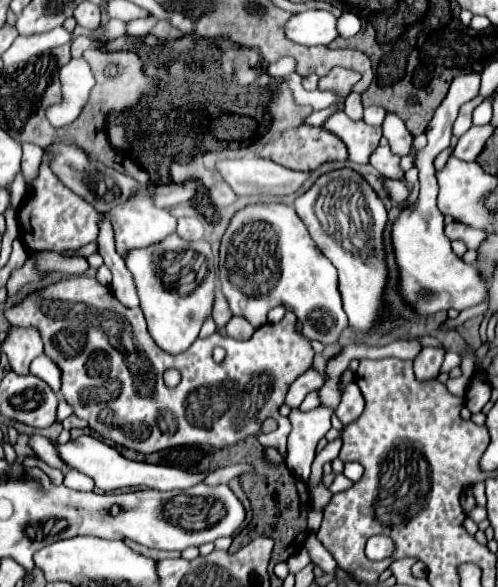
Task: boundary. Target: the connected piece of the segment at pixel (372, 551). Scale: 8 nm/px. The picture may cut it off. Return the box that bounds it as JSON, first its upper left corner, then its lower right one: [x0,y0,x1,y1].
[367,535,395,561]

